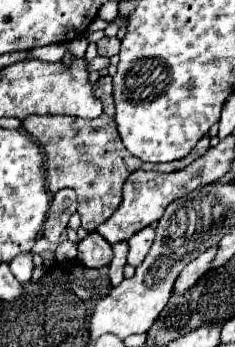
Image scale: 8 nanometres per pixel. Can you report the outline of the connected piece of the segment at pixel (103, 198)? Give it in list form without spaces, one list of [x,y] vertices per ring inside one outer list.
[[[102,76],[94,84],[94,96],[104,104],[104,112],[94,118],[74,118],[74,116],[30,116],[22,122],[26,132],[42,146],[46,156],[46,184],[54,194],[56,190],[70,186],[78,194],[78,214],[82,216],[82,228],[96,230],[102,222],[106,222],[120,206],[122,200],[122,184],[134,170],[158,170],[158,172],[174,172],[186,168],[186,164],[200,158],[208,146],[210,138],[204,136],[198,140],[194,150],[178,160],[178,162],[162,162],[162,164],[144,164],[134,158],[120,140],[116,122],[114,122],[114,100],[112,100],[112,78]]]

